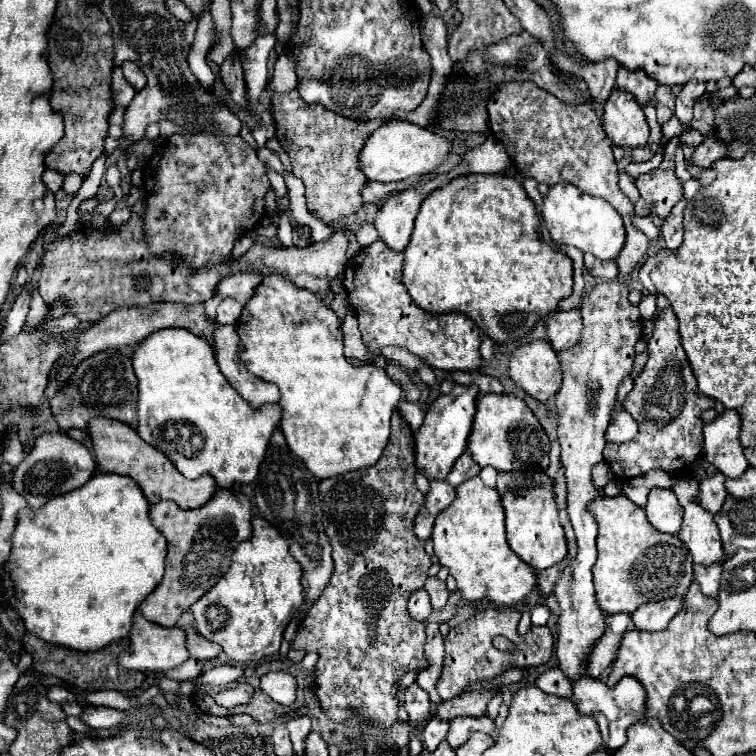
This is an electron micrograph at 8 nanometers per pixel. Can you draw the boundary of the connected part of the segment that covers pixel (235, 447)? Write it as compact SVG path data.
M160 330L160 332L152 332L144 342L140 342L136 348L134 348L134 354L132 354L132 366L134 366L134 374L138 378L138 428L136 432L140 434L140 438L144 442L148 442L150 446L154 446L156 450L162 448L162 454L166 458L170 458L174 462L174 466L178 468L180 474L184 474L188 480L194 480L194 478L200 478L202 474L210 474L216 482L218 488L232 488L234 484L250 484L256 474L258 474L258 466L266 454L266 446L268 446L268 440L274 432L274 428L278 426L280 418L282 418L282 410L280 406L262 406L260 410L252 410L248 406L248 402L244 402L244 398L228 384L228 380L222 376L222 372L218 370L218 364L216 364L216 358L214 358L214 352L212 352L212 346L208 346L208 342L204 342L204 338L196 338L192 332L188 330Z

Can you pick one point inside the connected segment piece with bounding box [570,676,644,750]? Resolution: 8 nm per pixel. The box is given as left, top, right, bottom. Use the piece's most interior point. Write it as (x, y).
(623, 705)

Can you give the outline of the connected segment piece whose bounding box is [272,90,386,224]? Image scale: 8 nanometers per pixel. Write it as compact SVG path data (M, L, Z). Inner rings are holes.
M298 90L276 94L276 98L272 98L272 114L276 120L276 138L290 156L294 176L306 186L308 210L328 224L352 222L350 218L362 208L360 192L366 182L358 168L358 152L366 138L386 120L358 122L330 112L322 108L322 104L306 106Z

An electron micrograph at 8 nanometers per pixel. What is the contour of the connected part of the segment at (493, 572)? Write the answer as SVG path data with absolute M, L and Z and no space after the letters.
M480 476L462 482L456 488L456 500L436 516L432 544L434 556L456 578L458 592L466 600L488 598L496 606L514 606L536 586L532 568L524 566L506 542L504 510L498 492L488 488Z

